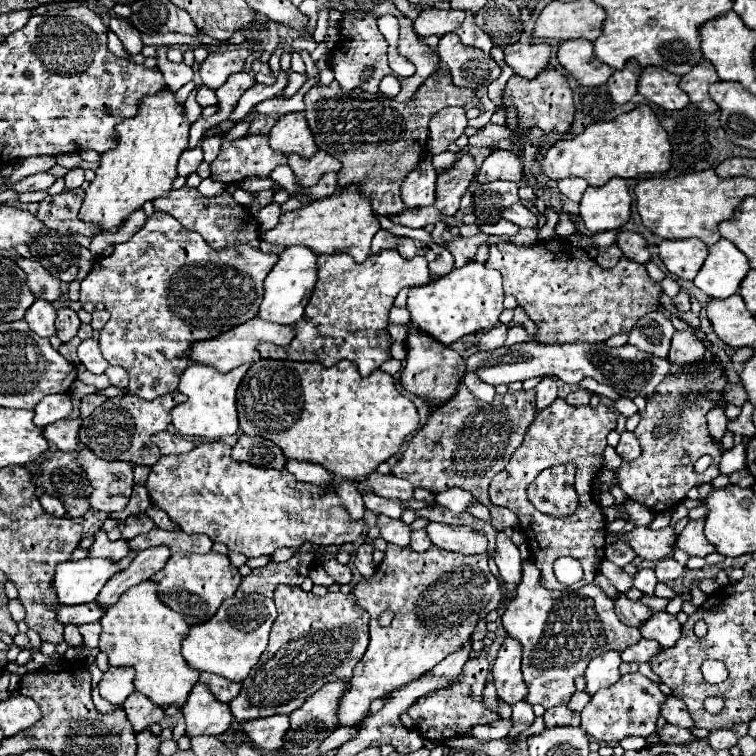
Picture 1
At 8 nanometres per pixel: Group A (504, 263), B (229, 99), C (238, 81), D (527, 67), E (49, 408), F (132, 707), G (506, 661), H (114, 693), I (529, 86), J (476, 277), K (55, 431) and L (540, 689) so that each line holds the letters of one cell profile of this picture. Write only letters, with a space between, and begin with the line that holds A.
A
B C
D
E
F
G
H
I
J
K
L

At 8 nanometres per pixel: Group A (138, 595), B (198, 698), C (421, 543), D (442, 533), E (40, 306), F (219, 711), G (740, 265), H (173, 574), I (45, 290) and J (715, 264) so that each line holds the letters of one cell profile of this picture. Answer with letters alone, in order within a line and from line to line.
A
B F
C
D
E
G J
H
I

